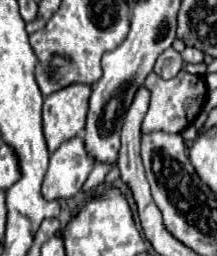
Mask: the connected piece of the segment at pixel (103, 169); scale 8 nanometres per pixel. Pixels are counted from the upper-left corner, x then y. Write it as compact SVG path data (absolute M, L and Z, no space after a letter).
M95 164L95 168L93 168L93 172L89 174L89 180L83 184L83 190L85 192L89 192L89 190L93 190L95 186L99 186L103 180L105 180L105 176L107 176L107 172L109 172L109 168L111 168L111 164Z

